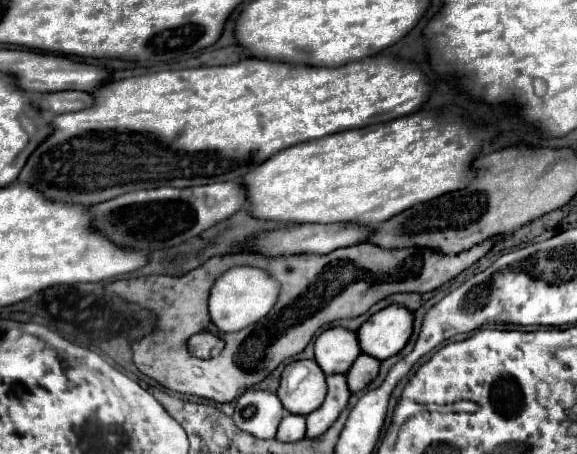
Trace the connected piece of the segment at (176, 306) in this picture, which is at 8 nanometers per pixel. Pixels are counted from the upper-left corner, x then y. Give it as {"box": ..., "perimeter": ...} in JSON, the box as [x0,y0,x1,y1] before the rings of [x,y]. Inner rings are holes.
{"box":[106,234,506,402],"perimeter":[[[506,234],[492,236],[490,240],[484,240],[472,250],[464,250],[460,254],[440,254],[430,248],[380,248],[370,242],[338,248],[330,254],[296,254],[282,258],[240,252],[214,256],[184,276],[116,280],[106,288],[120,298],[136,302],[158,314],[158,332],[132,344],[134,364],[142,374],[154,378],[172,392],[194,394],[214,402],[232,402],[244,392],[244,388],[264,380],[280,362],[300,354],[322,326],[340,318],[360,316],[372,304],[396,292],[430,292],[476,264],[496,242],[504,238]],[[234,266],[256,266],[272,274],[272,278],[280,282],[280,296],[266,318],[244,330],[226,334],[210,320],[208,296],[222,272]],[[204,330],[226,342],[224,350],[216,358],[202,360],[188,352],[188,338]]]}

